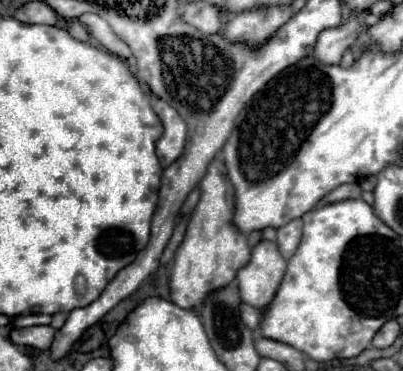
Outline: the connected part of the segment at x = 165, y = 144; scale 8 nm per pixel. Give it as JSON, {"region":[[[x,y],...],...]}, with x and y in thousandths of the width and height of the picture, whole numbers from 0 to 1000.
{"region":[[[380,264],[375,270],[375,291],[385,296],[385,307],[400,318],[404,329],[404,367],[390,377],[390,420],[400,431],[400,447],[414,453],[419,442],[429,442],[459,394],[459,367],[464,367],[464,340],[449,323],[449,313],[434,302],[434,291],[424,291],[409,270]]]}

